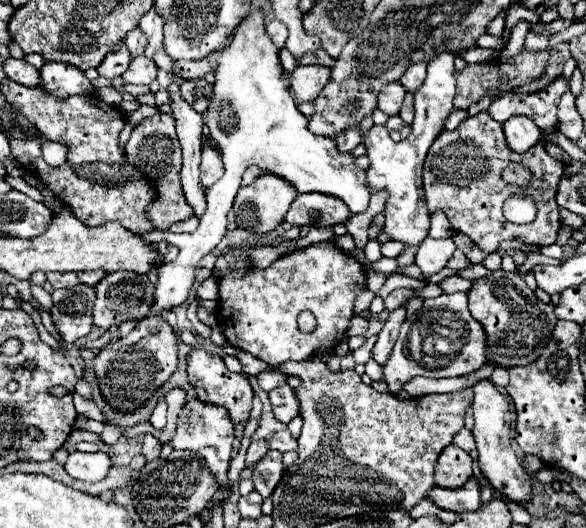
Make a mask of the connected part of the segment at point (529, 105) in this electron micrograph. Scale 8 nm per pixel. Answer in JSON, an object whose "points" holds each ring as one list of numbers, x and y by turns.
{"points":[[560,76,556,78,546,90,538,94,518,94,518,92,508,92,506,96,498,96,492,100,490,108,486,110,494,120,506,122,512,116,528,116,534,120,534,124,540,130,546,130,554,124,558,124,556,118,556,108,560,96,568,90,568,82]]}

